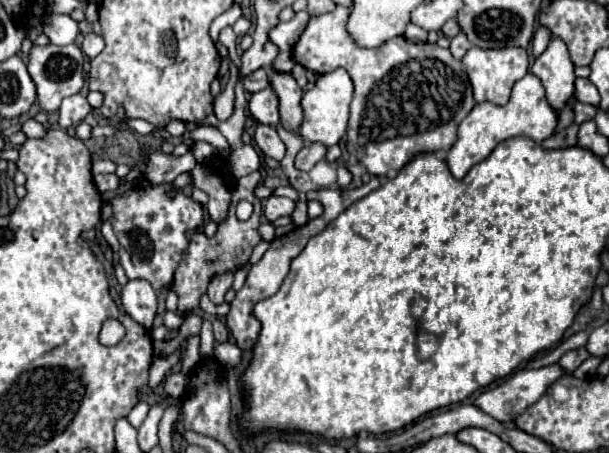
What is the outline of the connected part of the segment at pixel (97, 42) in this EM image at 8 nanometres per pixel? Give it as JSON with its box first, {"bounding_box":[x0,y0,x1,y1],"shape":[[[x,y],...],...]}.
{"bounding_box":[81,32,105,58],"shape":[[[89,32],[83,36],[83,42],[81,42],[81,50],[85,52],[85,56],[89,58],[95,58],[101,50],[105,48],[105,40],[101,34],[95,34],[95,32]]]}

